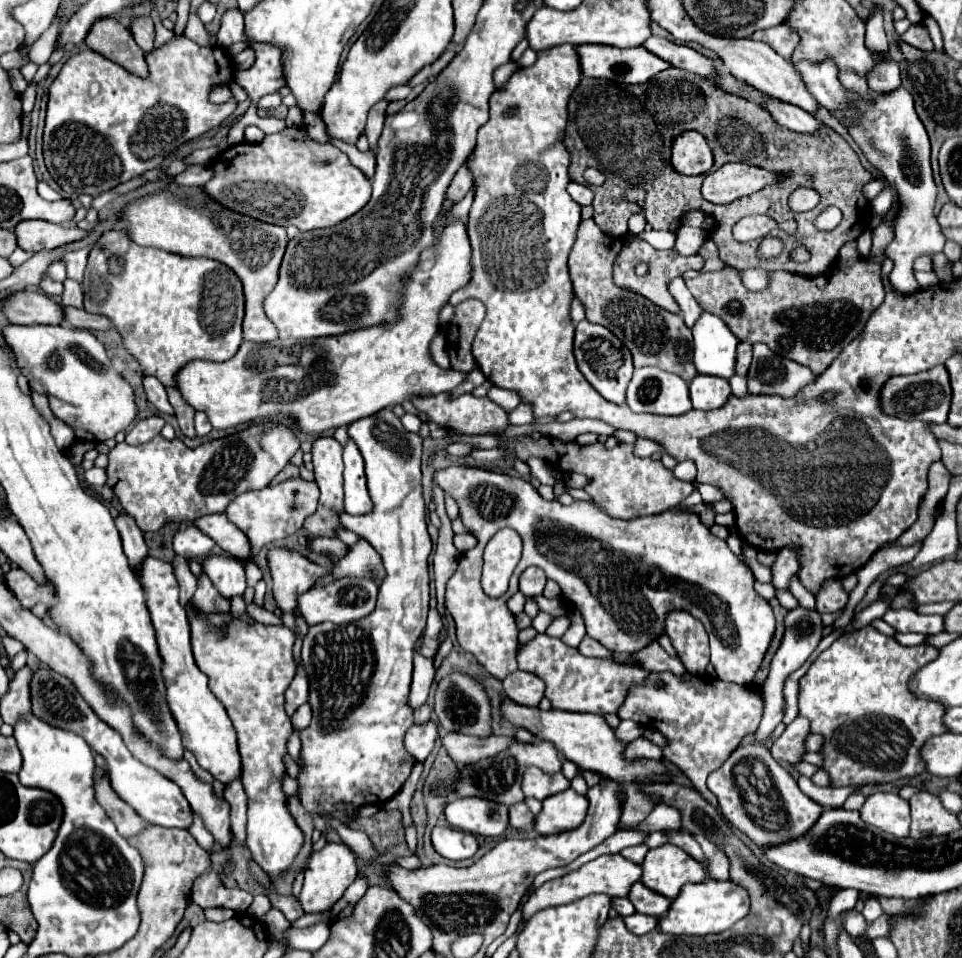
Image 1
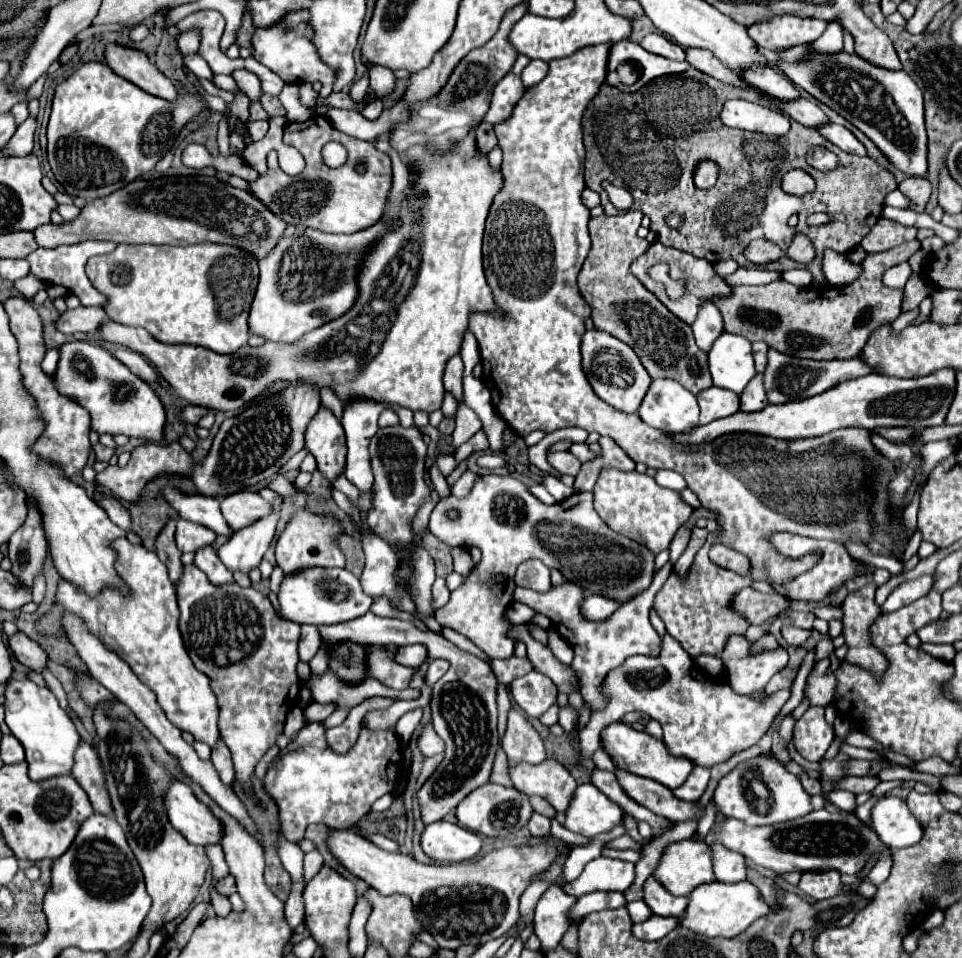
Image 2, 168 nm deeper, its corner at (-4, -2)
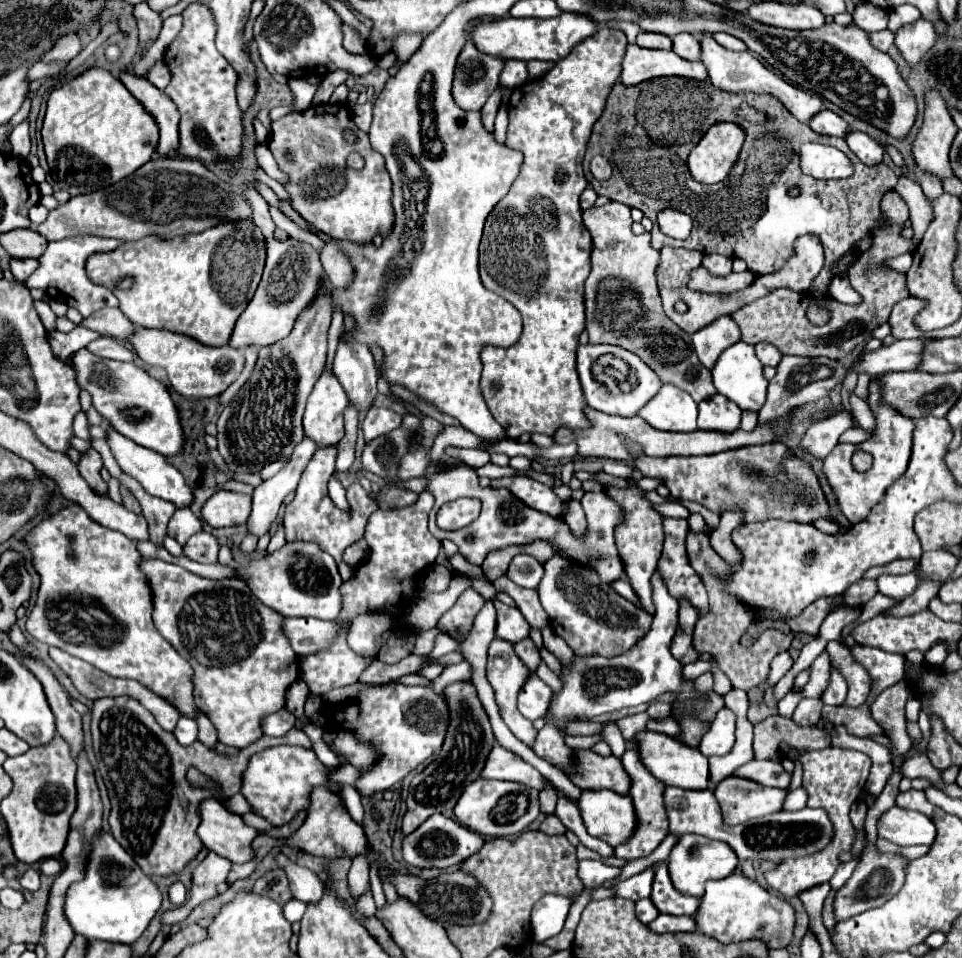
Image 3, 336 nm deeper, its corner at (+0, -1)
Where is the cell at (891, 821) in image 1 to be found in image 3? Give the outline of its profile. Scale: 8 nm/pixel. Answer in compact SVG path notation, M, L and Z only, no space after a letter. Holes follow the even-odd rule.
M892 806L878 820L878 836L886 838L898 846L912 844L932 844L936 828L924 814Z

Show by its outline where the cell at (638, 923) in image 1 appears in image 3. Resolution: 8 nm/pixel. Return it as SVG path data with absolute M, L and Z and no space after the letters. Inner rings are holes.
M660 914L656 920L648 924L652 932L690 932L696 930L696 922L692 916L672 916Z

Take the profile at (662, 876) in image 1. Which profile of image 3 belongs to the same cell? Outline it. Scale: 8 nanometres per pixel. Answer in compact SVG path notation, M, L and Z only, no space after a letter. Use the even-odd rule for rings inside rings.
M696 834L682 836L674 844L674 848L672 848L670 856L668 856L668 872L670 872L674 888L678 892L682 892L682 894L690 894L690 896L696 896L696 898L702 896L704 884L708 880L726 878L726 876L730 876L734 872L736 866L738 866L738 858L730 850L730 846L726 846L724 842L718 842L718 840L708 840L708 838L696 836Z

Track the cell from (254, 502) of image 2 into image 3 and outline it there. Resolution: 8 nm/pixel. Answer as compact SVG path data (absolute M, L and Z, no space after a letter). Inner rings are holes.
M220 490L204 504L202 516L212 528L240 526L250 516L250 496Z

